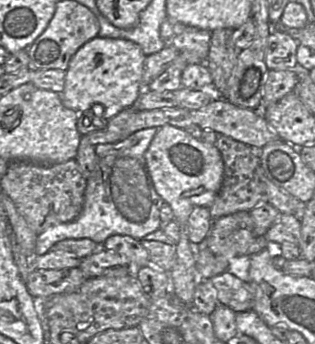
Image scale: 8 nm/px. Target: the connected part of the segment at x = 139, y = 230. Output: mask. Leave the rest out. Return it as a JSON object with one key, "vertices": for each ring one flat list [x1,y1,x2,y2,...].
{"vertices":[[144,128,116,143,95,146,95,168,87,179,80,215,73,221,50,226,37,235,36,255,46,254,54,244,65,239,85,238,103,244,112,235,126,235,142,240,161,229,159,209,164,201,154,188,144,156,157,130]]}

